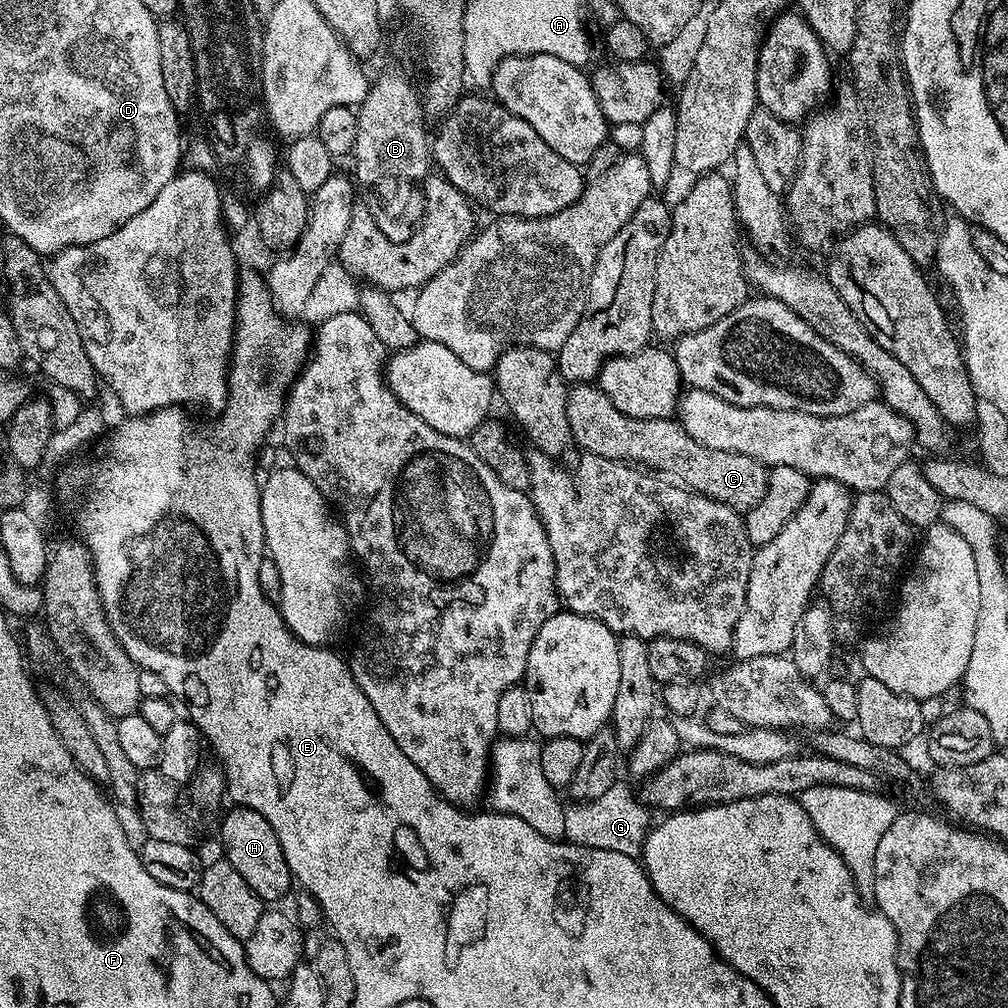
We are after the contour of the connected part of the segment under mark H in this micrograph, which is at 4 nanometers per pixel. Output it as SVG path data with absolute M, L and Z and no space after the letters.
M239 806L229 807L225 814L224 821L220 824L220 840L224 843L223 855L246 878L246 886L258 894L258 898L265 902L280 900L291 888L294 888L294 877L290 866L286 862L286 854L282 854L282 846L278 842L278 834L258 814L249 808Z

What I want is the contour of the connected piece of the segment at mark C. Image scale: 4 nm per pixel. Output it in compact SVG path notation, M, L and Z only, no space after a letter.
M595 383L568 388L566 416L575 447L607 460L623 460L645 470L663 474L683 487L722 502L736 512L746 514L766 494L768 468L746 454L726 450L710 450L702 442L694 442L676 418L630 418L622 414Z

